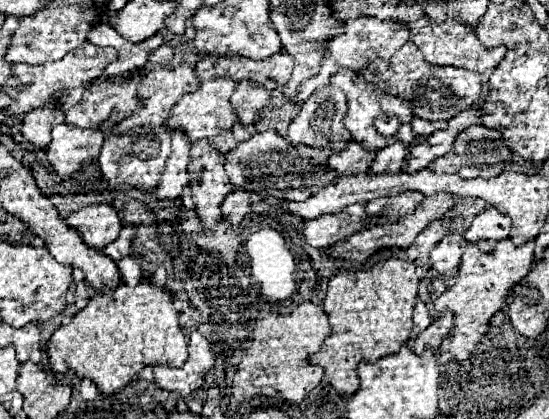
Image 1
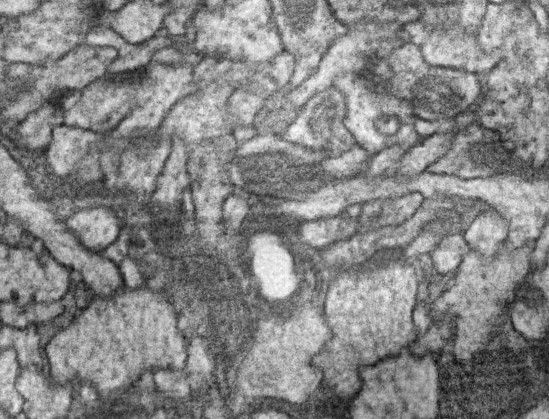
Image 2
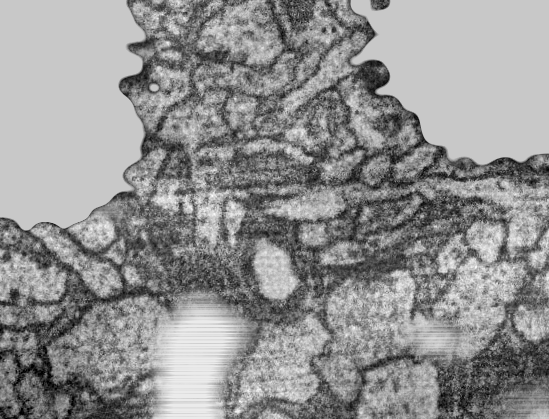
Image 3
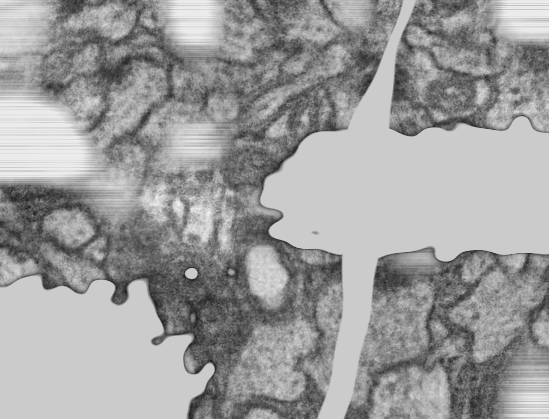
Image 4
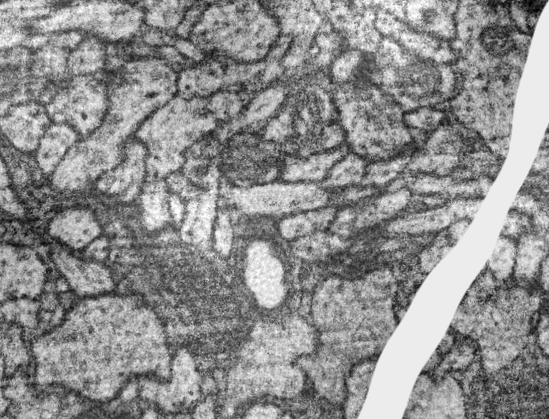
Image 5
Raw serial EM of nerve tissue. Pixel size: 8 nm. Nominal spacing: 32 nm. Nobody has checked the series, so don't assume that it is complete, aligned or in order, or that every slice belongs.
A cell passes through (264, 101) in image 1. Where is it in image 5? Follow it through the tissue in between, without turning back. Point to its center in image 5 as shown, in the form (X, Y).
(225, 104)

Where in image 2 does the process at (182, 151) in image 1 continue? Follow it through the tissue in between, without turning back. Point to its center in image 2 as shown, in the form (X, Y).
(175, 180)

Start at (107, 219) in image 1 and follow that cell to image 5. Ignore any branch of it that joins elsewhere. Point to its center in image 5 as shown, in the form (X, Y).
(76, 228)

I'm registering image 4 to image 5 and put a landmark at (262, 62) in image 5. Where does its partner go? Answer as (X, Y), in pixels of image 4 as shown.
(259, 66)

